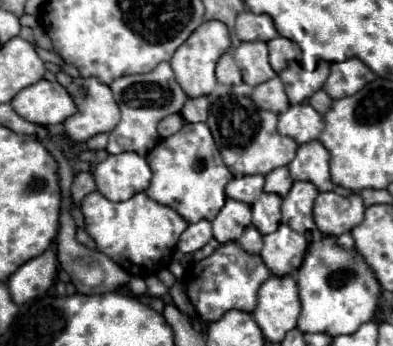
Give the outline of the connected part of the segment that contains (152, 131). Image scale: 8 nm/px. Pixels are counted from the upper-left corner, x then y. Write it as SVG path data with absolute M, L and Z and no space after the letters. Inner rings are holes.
M162 63L158 65L154 71L144 73L144 75L128 75L128 77L120 77L118 81L114 81L110 85L114 99L120 105L120 113L122 119L120 123L112 129L110 133L110 141L106 151L108 153L124 153L124 151L134 151L142 157L146 157L150 153L150 149L154 149L154 145L158 143L160 135L158 135L158 123L172 115L172 113L180 113L182 105L186 103L188 95L182 91L182 87L176 83L174 73L170 63Z

